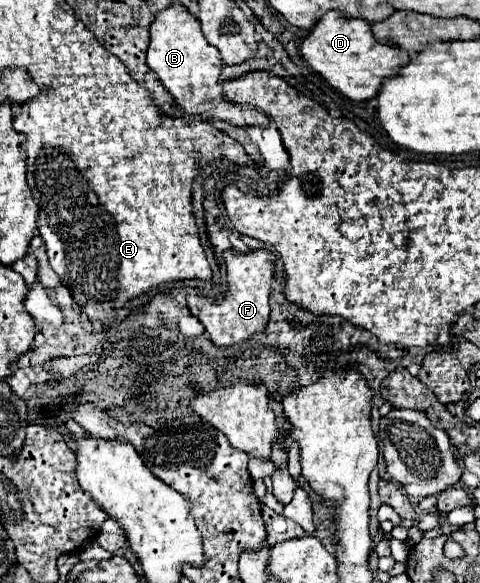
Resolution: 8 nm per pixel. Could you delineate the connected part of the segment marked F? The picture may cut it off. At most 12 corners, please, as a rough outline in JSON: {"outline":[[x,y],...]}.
{"outline":[[226,251],[228,293],[188,297],[216,347],[268,327],[276,255]]}

